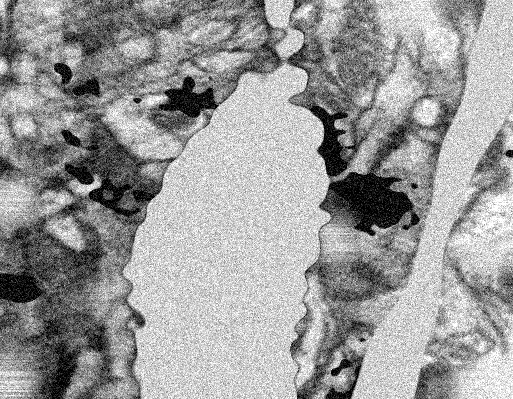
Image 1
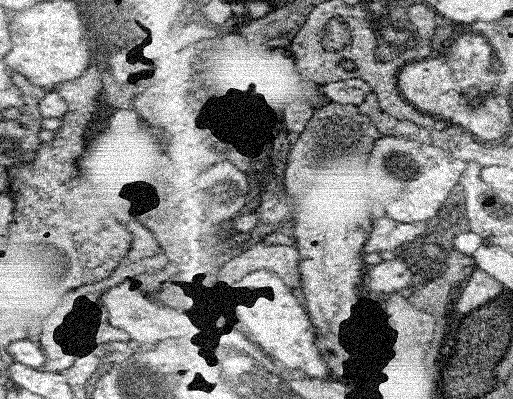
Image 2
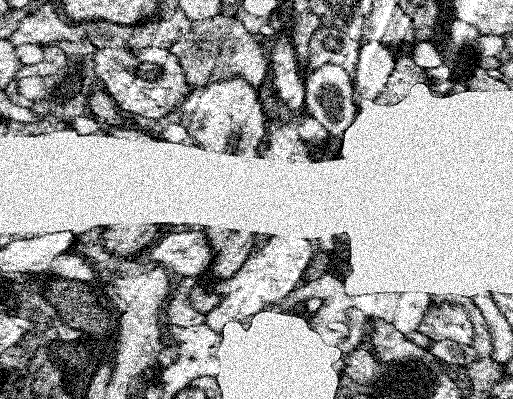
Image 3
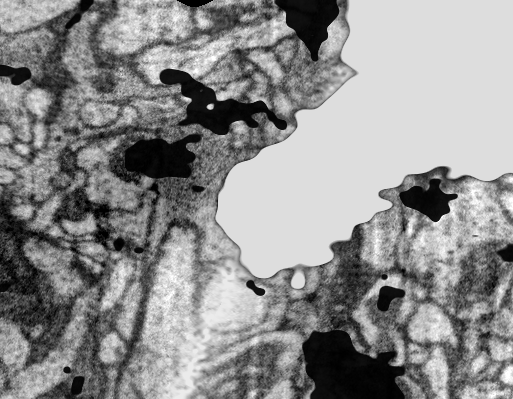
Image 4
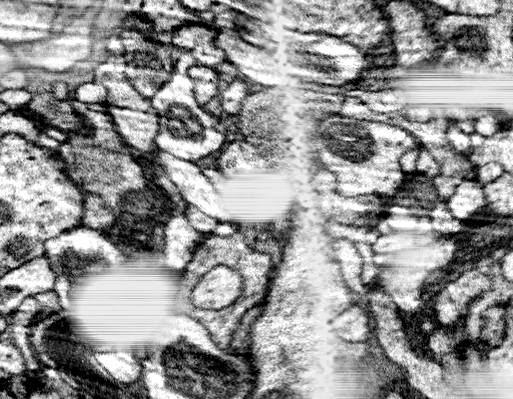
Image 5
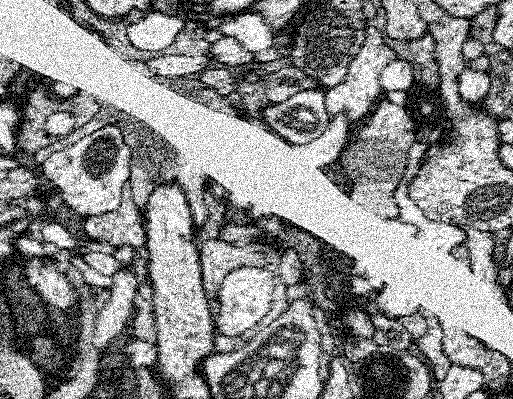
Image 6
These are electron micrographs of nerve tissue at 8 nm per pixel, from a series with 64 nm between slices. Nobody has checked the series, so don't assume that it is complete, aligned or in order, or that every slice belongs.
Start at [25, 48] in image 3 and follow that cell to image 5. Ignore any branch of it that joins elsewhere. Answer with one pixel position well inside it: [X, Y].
[488, 173]

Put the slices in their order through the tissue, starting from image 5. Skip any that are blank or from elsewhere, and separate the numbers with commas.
5, 4, 6, 1, 2, 3

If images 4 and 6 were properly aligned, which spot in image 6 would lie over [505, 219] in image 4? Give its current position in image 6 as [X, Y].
[501, 167]

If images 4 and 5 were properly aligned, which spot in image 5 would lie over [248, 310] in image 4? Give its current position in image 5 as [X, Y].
[210, 288]

